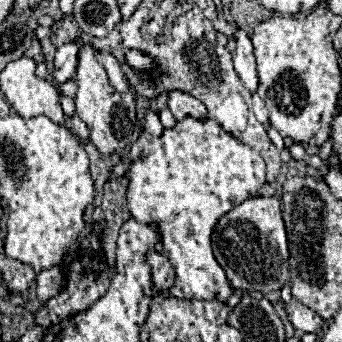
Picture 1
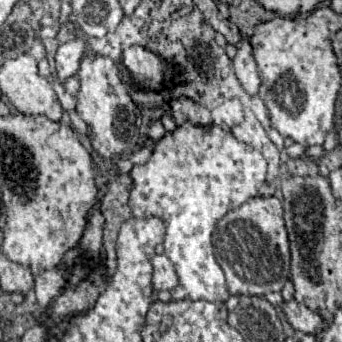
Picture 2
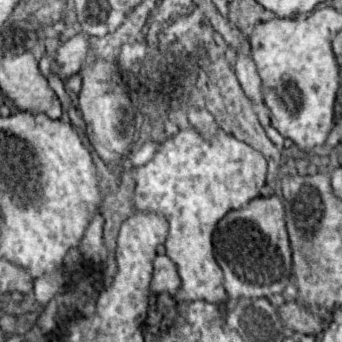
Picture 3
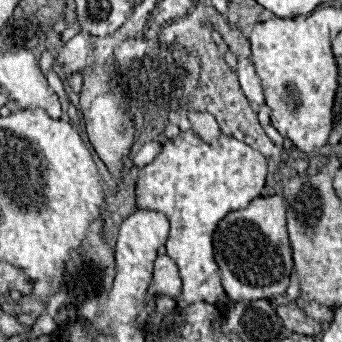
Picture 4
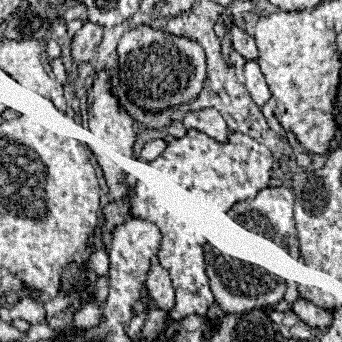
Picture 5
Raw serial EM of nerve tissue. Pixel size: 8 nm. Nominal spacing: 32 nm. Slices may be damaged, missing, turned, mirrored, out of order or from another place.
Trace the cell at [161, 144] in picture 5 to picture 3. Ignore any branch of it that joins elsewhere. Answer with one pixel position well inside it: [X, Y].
[147, 153]

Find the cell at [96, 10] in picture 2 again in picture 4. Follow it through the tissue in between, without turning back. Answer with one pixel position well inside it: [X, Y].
[102, 10]

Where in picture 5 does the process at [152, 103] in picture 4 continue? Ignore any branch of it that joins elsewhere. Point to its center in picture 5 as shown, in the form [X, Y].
[160, 72]

